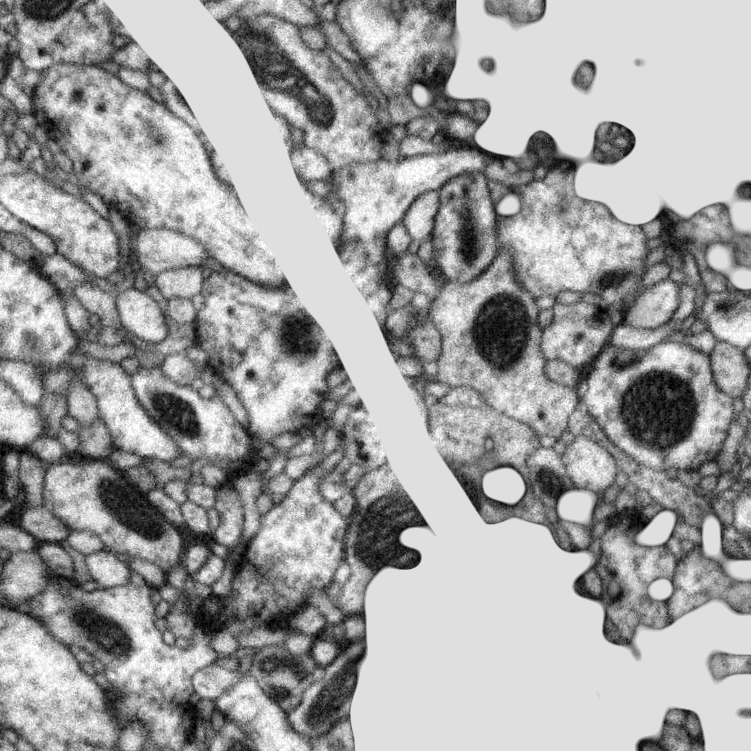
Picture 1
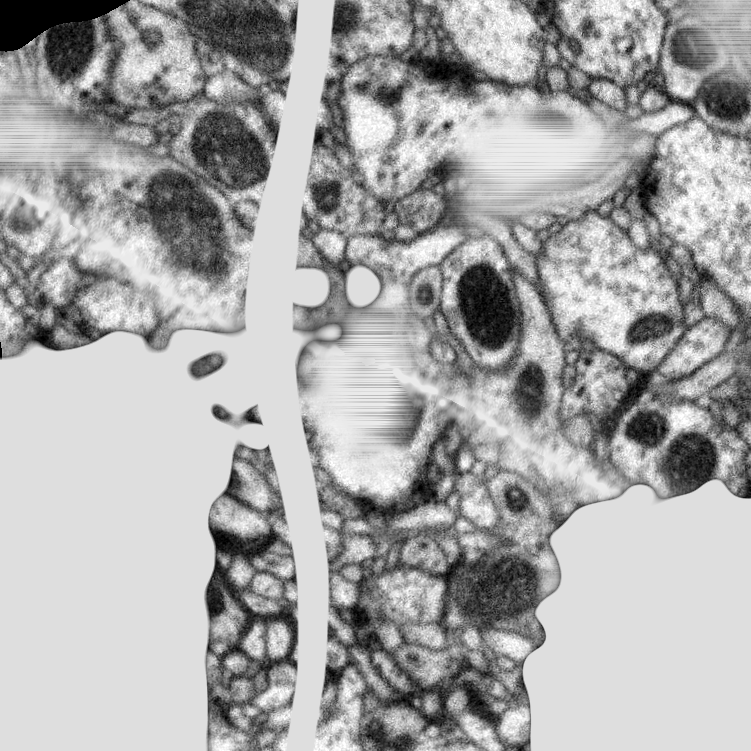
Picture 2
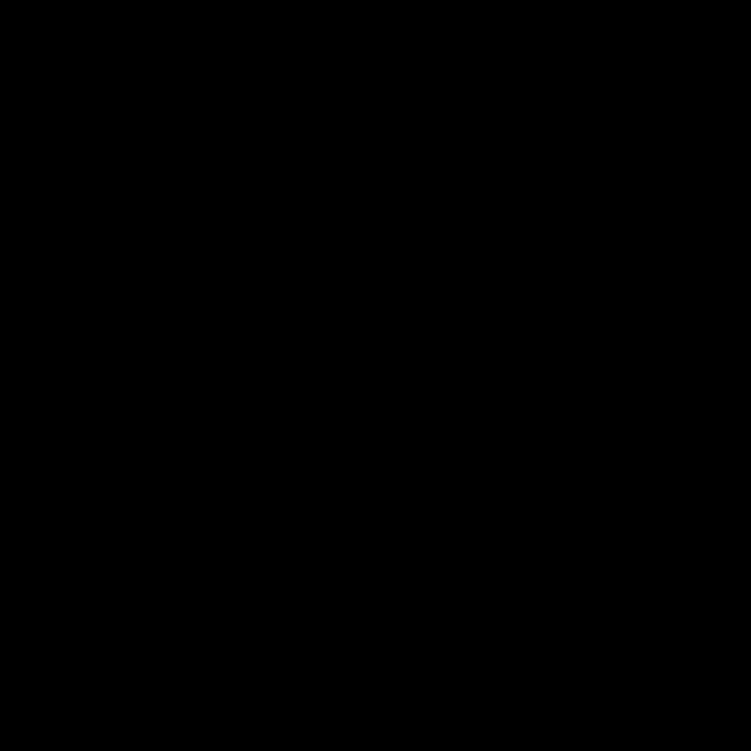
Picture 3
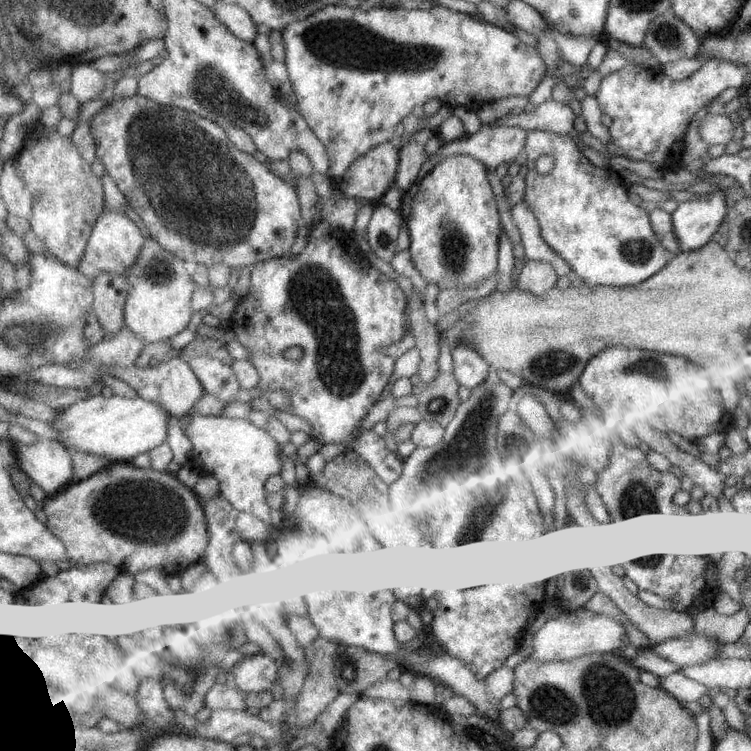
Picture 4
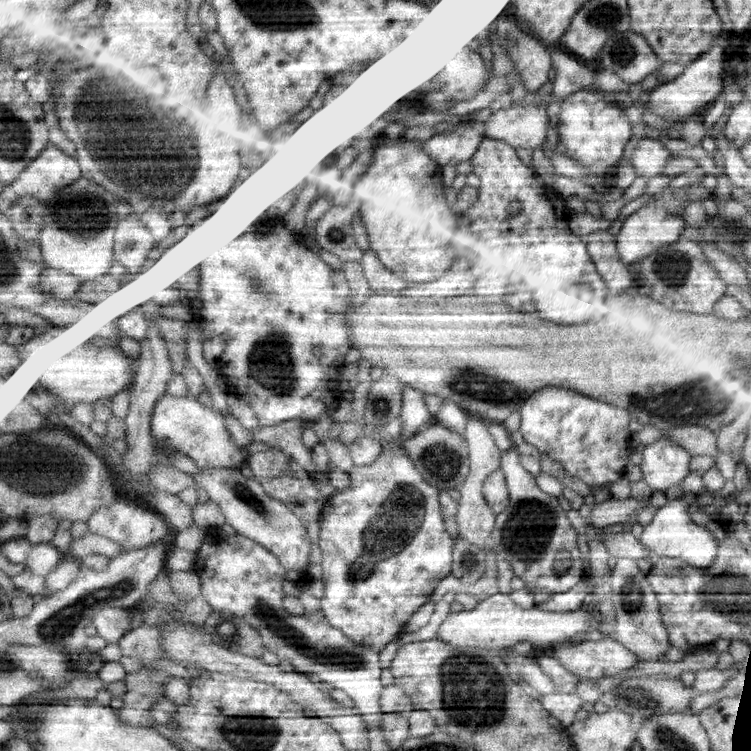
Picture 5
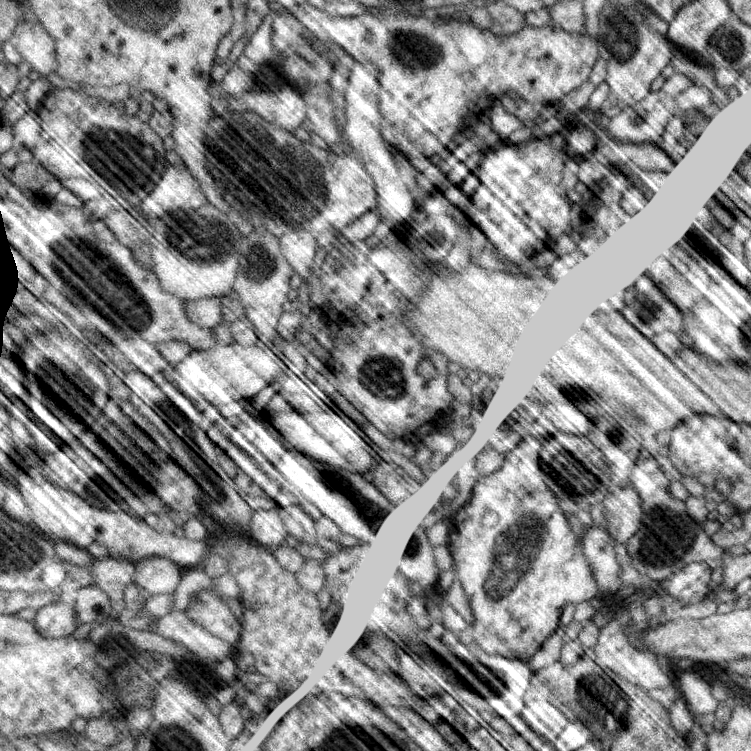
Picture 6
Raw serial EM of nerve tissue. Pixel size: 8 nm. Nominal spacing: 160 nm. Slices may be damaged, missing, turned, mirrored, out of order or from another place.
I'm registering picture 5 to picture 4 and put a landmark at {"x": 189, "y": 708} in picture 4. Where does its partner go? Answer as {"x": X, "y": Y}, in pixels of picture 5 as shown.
{"x": 62, "y": 651}

